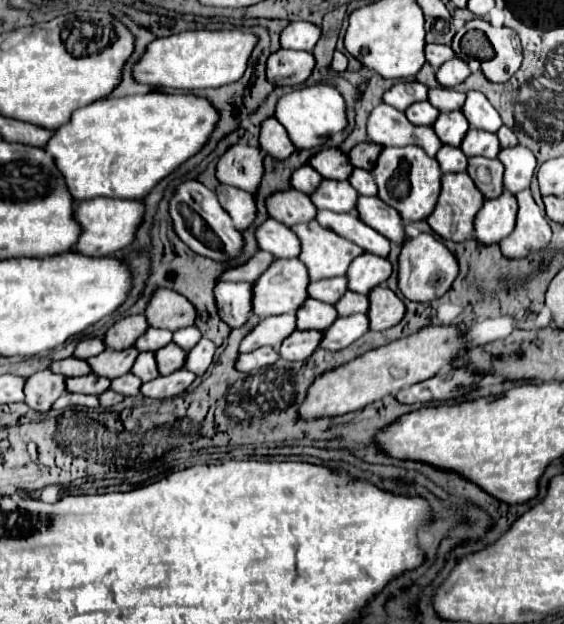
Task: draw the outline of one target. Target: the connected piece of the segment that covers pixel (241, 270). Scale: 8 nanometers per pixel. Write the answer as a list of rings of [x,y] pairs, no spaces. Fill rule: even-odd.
[[[255,252],[247,262],[239,264],[237,268],[229,268],[219,274],[217,280],[235,280],[235,282],[255,282],[257,276],[273,262],[273,256],[269,252]]]

